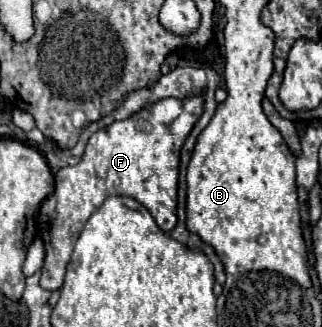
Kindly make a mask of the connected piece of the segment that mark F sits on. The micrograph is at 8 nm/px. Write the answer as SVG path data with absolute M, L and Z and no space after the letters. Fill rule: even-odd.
M204 96L158 100L126 120L118 120L102 130L96 130L86 144L82 160L76 166L58 170L56 190L40 206L40 238L46 246L46 260L40 278L42 288L58 290L64 284L72 248L86 220L108 196L136 198L150 210L164 232L170 232L176 226L180 150L190 130L202 116L202 110Z

